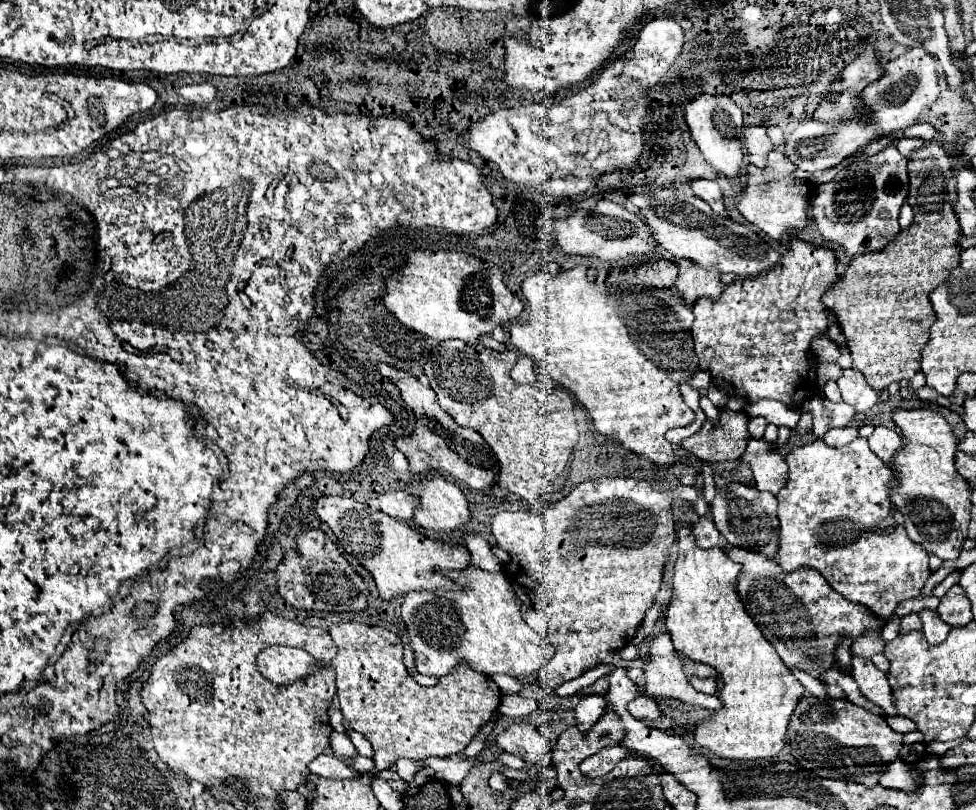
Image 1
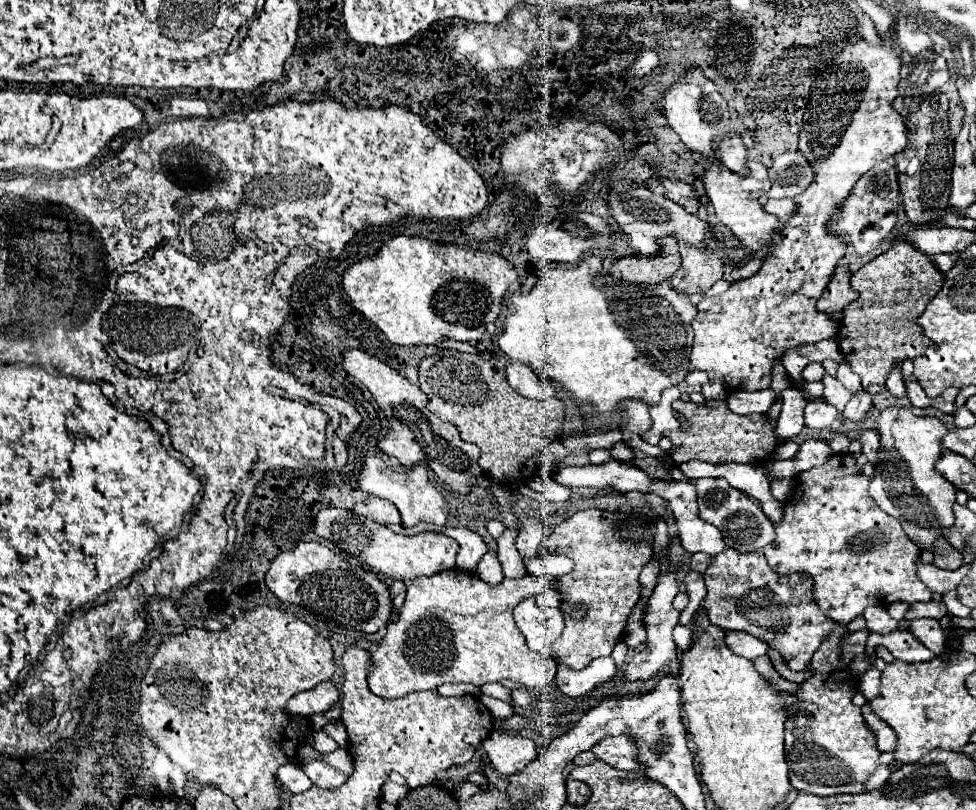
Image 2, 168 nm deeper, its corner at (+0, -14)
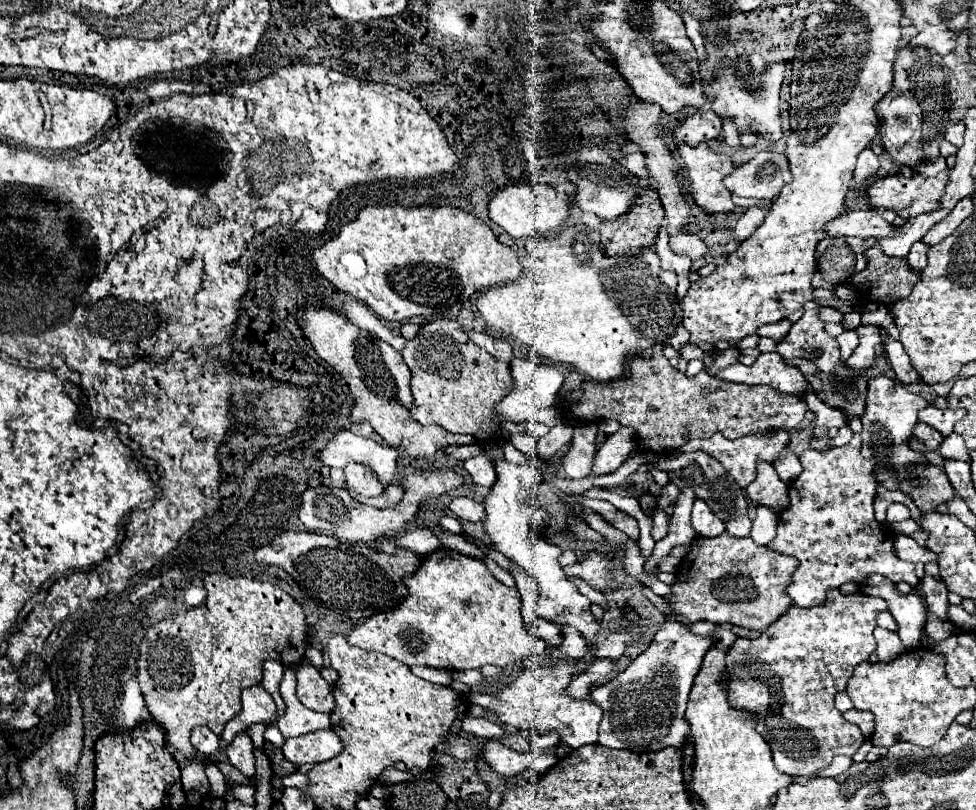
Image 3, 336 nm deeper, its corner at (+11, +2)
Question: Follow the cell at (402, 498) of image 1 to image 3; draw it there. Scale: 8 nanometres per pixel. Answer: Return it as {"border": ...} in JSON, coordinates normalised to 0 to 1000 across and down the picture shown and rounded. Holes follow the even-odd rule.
{"border":[[[356,573],[353,575],[353,593],[360,607],[368,610],[368,612],[388,612],[394,600],[390,598],[390,593],[384,588],[384,583],[378,575],[372,573]]]}

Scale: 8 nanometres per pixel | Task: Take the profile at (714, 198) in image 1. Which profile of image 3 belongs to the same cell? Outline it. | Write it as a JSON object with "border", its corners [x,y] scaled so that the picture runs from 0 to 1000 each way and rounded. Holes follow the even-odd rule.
{"border":[[[644,188],[644,190],[640,190],[638,193],[638,202],[640,202],[640,207],[649,215],[649,217],[653,217],[653,220],[657,220],[657,222],[661,222],[661,220],[665,220],[665,212],[663,212],[663,205],[661,205],[661,193],[657,190],[657,188]]]}

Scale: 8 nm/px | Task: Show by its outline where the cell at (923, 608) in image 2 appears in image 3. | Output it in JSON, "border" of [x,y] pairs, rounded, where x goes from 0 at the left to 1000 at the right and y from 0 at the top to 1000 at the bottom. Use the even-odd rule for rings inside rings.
{"border":[[[849,726],[845,746],[835,751],[813,748],[790,773],[786,773],[776,790],[755,788],[751,798],[745,800],[745,867],[753,877],[769,879],[774,889],[780,886],[778,891],[774,891],[774,901],[790,921],[796,951],[808,958],[833,960],[835,951],[847,946],[853,933],[874,933],[886,916],[882,901],[876,894],[868,891],[856,874],[855,864],[858,854],[867,851],[874,835],[874,825],[882,817],[888,817],[890,810],[897,805],[894,778],[899,773],[899,758],[909,752],[907,741],[903,738],[888,736],[884,731],[864,733],[860,726]]]}

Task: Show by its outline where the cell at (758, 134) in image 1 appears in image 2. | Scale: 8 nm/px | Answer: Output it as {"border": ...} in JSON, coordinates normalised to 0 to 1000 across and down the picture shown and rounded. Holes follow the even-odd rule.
{"border":[[[750,168],[746,173],[748,173],[748,178],[740,175],[736,198],[746,210],[750,210],[754,215],[760,215],[760,217],[768,217],[768,210],[766,210],[766,183],[760,178],[760,170],[758,168]]]}

